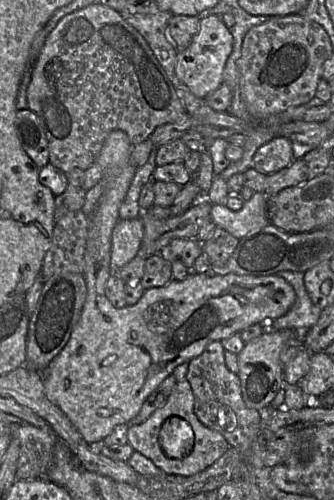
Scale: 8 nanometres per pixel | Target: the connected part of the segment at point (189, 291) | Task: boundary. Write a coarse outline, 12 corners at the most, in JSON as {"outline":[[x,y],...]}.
{"outline":[[94,163],[86,298],[42,374],[88,444],[174,369],[294,304],[282,277],[189,274],[115,308],[111,234],[137,168]]}

